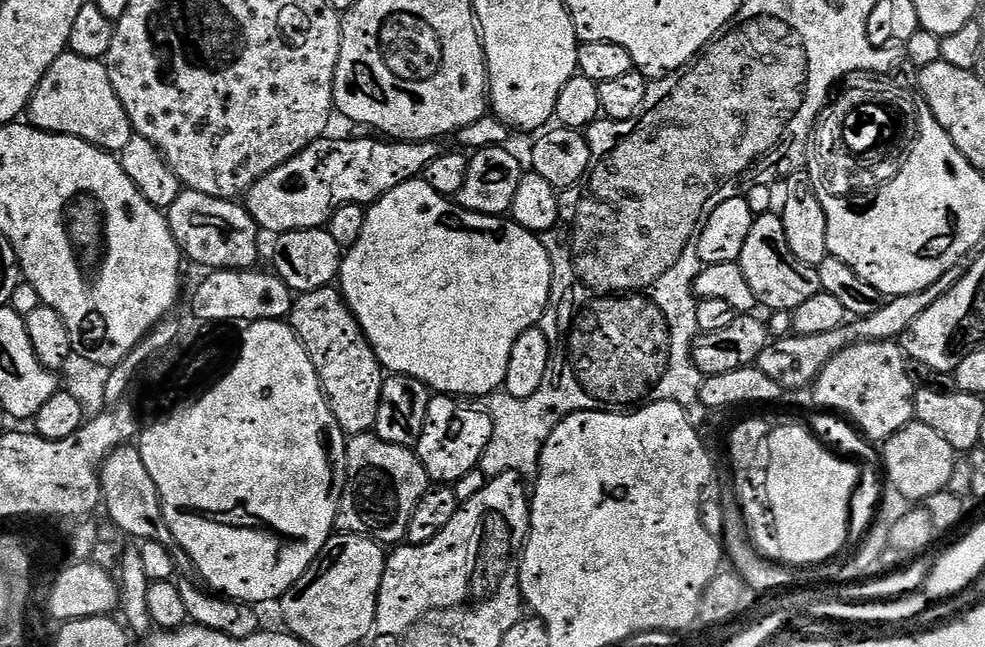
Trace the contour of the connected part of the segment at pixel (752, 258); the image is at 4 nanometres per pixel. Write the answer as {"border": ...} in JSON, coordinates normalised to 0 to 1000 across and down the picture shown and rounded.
{"border":[[[787,326],[769,332],[764,338],[749,406],[753,423],[757,423],[757,436],[761,436],[761,448],[765,448],[769,471],[776,474],[777,470],[788,482],[803,485],[810,473],[814,473],[814,467],[834,451],[829,410],[813,405],[806,386],[802,386],[796,342]]]}

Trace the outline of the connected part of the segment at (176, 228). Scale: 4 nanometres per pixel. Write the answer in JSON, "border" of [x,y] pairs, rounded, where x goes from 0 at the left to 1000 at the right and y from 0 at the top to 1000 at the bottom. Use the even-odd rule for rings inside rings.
{"border":[[[194,294],[184,295],[181,312],[169,325],[171,348],[179,369],[179,379],[184,391],[191,396],[199,408],[204,408],[207,417],[247,416],[256,417],[261,413],[260,400],[264,396],[265,354],[260,351],[260,338],[253,331],[251,320],[240,309],[222,309],[213,300],[201,300]]]}

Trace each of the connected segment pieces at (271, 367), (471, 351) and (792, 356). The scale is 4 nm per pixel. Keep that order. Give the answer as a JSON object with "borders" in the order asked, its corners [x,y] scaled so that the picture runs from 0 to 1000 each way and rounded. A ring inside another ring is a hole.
{"borders":[[[[262,495],[253,499],[247,509],[250,524],[246,529],[246,538],[234,547],[238,538],[227,538],[227,547],[231,550],[215,550],[213,556],[203,556],[205,563],[199,563],[199,569],[205,569],[209,560],[219,560],[219,597],[198,624],[194,635],[187,641],[179,643],[171,649],[171,655],[159,648],[151,654],[148,674],[142,668],[140,674],[140,691],[144,702],[144,714],[148,714],[148,726],[152,726],[152,739],[156,742],[156,751],[162,765],[162,781],[169,801],[169,813],[173,813],[175,830],[179,833],[182,852],[188,853],[195,864],[197,876],[203,883],[202,895],[214,913],[231,923],[232,927],[243,927],[249,934],[265,937],[283,929],[303,893],[314,875],[321,867],[321,858],[331,844],[333,833],[339,827],[341,816],[341,781],[343,777],[343,737],[351,716],[353,689],[351,671],[343,658],[339,646],[333,615],[329,611],[329,601],[325,597],[325,586],[319,572],[319,560],[315,560],[315,547],[310,541],[309,530],[301,519],[295,499],[285,495]]],[[[423,275],[413,278],[408,287],[396,294],[374,321],[372,349],[368,349],[363,374],[359,374],[359,380],[348,391],[345,403],[343,450],[348,454],[359,491],[363,491],[380,547],[386,556],[387,569],[404,581],[424,584],[424,590],[435,595],[443,609],[454,609],[460,615],[490,615],[511,601],[514,566],[518,566],[518,541],[522,541],[522,529],[526,529],[526,522],[530,522],[534,510],[545,505],[552,481],[555,476],[557,481],[560,461],[560,406],[552,372],[545,360],[534,355],[519,337],[494,334],[473,325],[456,304],[445,300],[445,294],[441,294],[441,287],[434,284],[429,275]]],[[[971,410],[940,448],[924,456],[909,457],[898,465],[889,484],[866,493],[851,510],[842,510],[839,516],[818,516],[817,519],[801,516],[801,519],[794,521],[793,526],[785,524],[774,541],[774,547],[770,547],[766,567],[772,569],[774,578],[778,578],[778,584],[786,584],[786,590],[790,590],[798,603],[804,603],[804,600],[823,601],[828,592],[830,578],[839,566],[839,560],[843,560],[843,553],[847,553],[847,547],[851,547],[855,539],[862,538],[863,533],[874,526],[907,527],[916,519],[923,507],[924,499],[934,490],[952,461],[960,456],[976,433],[979,422],[980,416],[976,410]]]]}

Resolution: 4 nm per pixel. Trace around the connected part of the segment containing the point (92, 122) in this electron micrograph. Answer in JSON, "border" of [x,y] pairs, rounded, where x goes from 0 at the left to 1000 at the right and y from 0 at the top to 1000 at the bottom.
{"border":[[[67,79],[47,108],[26,168],[34,198],[74,210],[91,219],[107,235],[121,238],[136,209],[134,190],[112,127],[109,97]]]}

